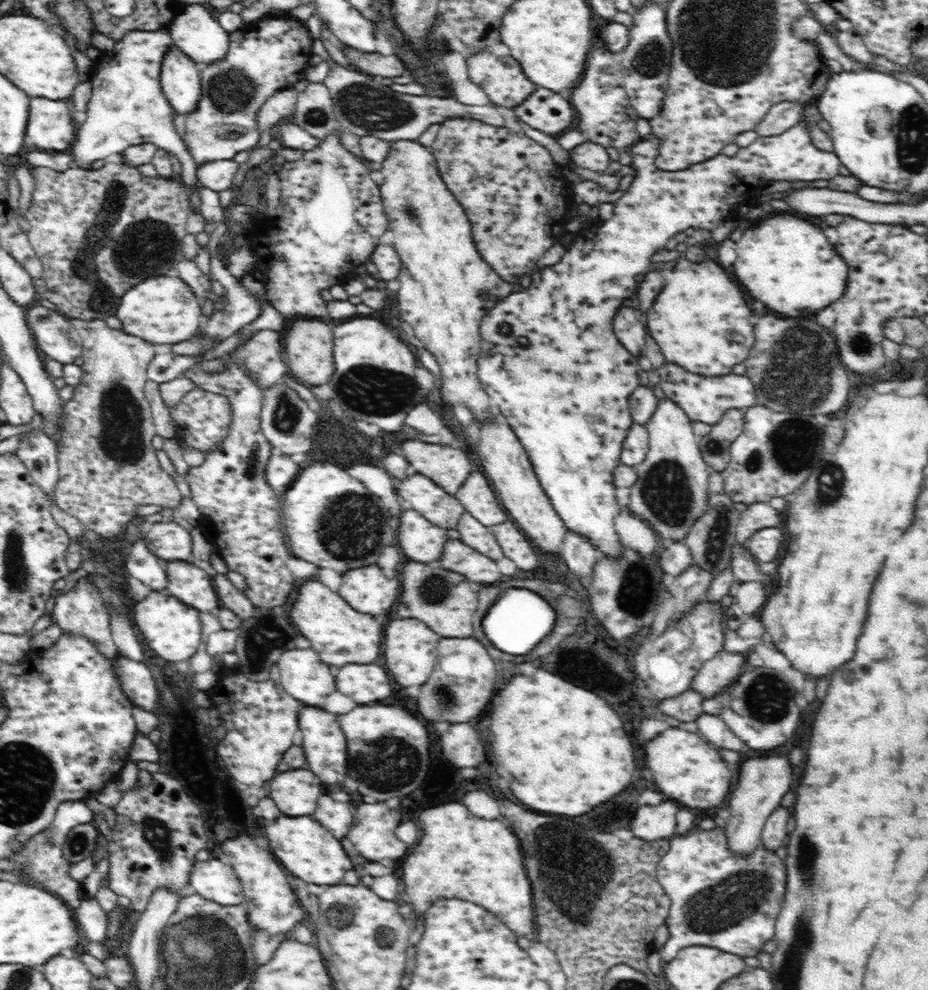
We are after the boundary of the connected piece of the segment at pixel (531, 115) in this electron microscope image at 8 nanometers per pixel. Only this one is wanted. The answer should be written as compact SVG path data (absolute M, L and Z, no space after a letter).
M538 87L524 103L512 108L517 118L546 134L561 134L574 120L568 97Z

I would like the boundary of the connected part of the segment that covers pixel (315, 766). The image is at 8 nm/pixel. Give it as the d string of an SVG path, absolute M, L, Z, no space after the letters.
M302 705L298 718L298 744L304 751L307 767L325 786L344 782L347 775L347 742L336 715L317 706Z

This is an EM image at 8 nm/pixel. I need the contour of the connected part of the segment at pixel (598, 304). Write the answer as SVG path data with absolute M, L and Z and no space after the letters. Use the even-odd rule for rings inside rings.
M799 121L796 126L789 128L786 132L779 134L778 136L758 137L750 145L746 147L739 147L738 152L734 156L726 156L725 154L716 154L715 157L709 158L705 162L694 164L685 170L680 171L664 171L656 167L655 158L658 154L658 146L660 146L660 139L656 137L642 138L637 141L630 148L631 154L631 167L633 168L632 182L629 188L623 192L622 196L612 202L613 204L613 216L608 220L603 220L599 223L596 230L592 232L586 232L584 236L576 238L574 242L566 250L560 260L553 264L544 266L541 270L533 272L529 275L528 280L524 283L524 289L521 291L512 292L508 294L508 297L502 301L498 301L494 308L492 308L487 316L480 322L480 356L477 361L477 375L480 378L480 384L482 384L483 391L488 394L490 402L496 404L500 408L500 413L506 416L508 424L512 426L512 431L518 436L520 443L524 447L526 453L528 453L528 459L532 463L532 468L540 481L540 486L544 489L546 495L550 499L555 511L559 515L559 518L565 525L568 532L574 532L583 538L586 538L592 547L596 551L600 551L600 554L604 557L616 559L620 558L620 554L623 551L624 546L620 543L617 530L615 529L614 520L618 514L621 514L621 508L616 501L615 488L617 487L613 483L614 469L621 464L621 448L623 446L624 439L626 438L628 430L633 425L633 418L629 412L629 398L632 391L635 391L640 387L640 380L638 379L638 373L642 370L639 365L639 361L632 353L628 352L622 346L622 343L618 341L614 332L612 332L613 318L618 313L618 310L622 307L624 298L633 298L637 292L637 283L634 281L636 274L646 274L652 269L651 258L653 254L656 254L660 249L664 249L664 246L668 244L668 240L674 238L679 232L688 232L700 235L704 231L714 230L718 228L720 224L726 224L728 220L728 206L730 206L730 192L738 196L738 186L746 186L750 188L753 185L762 185L764 183L776 180L787 180L788 182L794 181L808 181L808 180L830 180L838 175L840 170L841 160L838 155L828 153L827 151L821 151L812 143L810 135L808 135L808 126L804 125L804 122ZM502 324L508 324L510 326L510 334L508 336L500 336L500 326Z

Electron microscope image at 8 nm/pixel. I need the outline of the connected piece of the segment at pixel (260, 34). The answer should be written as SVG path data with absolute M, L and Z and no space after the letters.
M269 11L254 22L242 22L242 24L241 29L229 32L230 44L227 56L200 71L200 86L203 94L199 106L192 110L192 113L186 114L185 132L182 137L198 166L233 159L238 152L250 151L257 147L261 137L261 130L257 125L260 107L281 89L293 86L295 82L304 78L309 59L317 44L304 23L295 20L289 12L276 14Z

